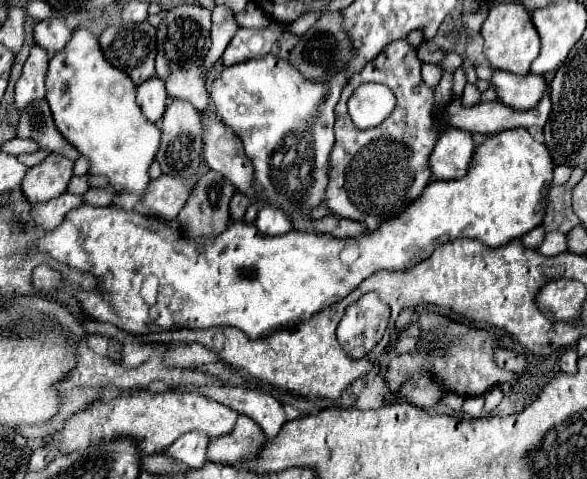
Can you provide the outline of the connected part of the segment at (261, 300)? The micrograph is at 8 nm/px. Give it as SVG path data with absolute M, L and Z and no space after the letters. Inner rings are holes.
M510 128L510 130L504 130L504 132L498 132L498 134L492 134L488 136L474 152L474 160L472 160L472 168L468 170L468 174L464 178L458 178L458 180L452 180L452 182L438 182L434 180L432 184L428 184L428 188L424 188L420 200L416 200L416 204L408 204L408 208L396 216L396 220L384 220L384 224L380 224L380 228L376 228L374 232L368 230L366 234L360 234L356 238L336 238L336 236L330 236L330 234L312 234L312 232L298 232L298 230L290 230L288 234L284 236L262 236L252 224L246 224L246 222L232 222L228 224L228 228L216 236L216 238L208 238L208 236L202 236L202 238L190 238L190 236L184 236L178 228L162 222L162 220L156 220L156 218L150 218L150 216L144 216L144 214L136 214L136 212L124 212L122 208L116 208L116 206L92 206L92 204L82 204L74 210L70 210L64 220L52 230L48 232L46 236L42 236L38 242L34 242L30 246L32 252L42 252L42 254L48 254L52 256L54 260L74 268L74 270L80 270L84 274L92 274L96 280L98 280L98 288L93 291L76 292L74 298L76 302L80 304L82 312L92 318L92 320L98 320L98 322L110 322L114 326L118 326L120 330L124 332L130 332L130 334L148 334L150 332L150 326L160 326L162 330L172 330L172 328L190 328L190 330L202 330L202 328L212 328L212 326L234 326L234 328L240 328L248 338L262 338L262 336L268 336L272 334L274 330L278 328L290 328L292 324L302 324L304 320L310 320L316 312L322 312L324 308L336 304L338 300L346 298L352 290L356 290L360 286L362 280L366 280L368 276L372 276L374 272L378 270L408 270L416 264L420 264L422 260L426 260L434 248L446 240L454 240L454 238L474 238L474 240L480 240L482 244L488 244L490 248L498 248L498 246L504 246L508 244L508 240L514 240L514 238L522 238L526 232L530 232L532 228L540 226L542 220L544 220L544 208L546 208L546 200L548 200L548 188L550 188L550 182L552 182L552 170L554 170L554 162L546 150L544 144L536 142L530 132L526 128Z

